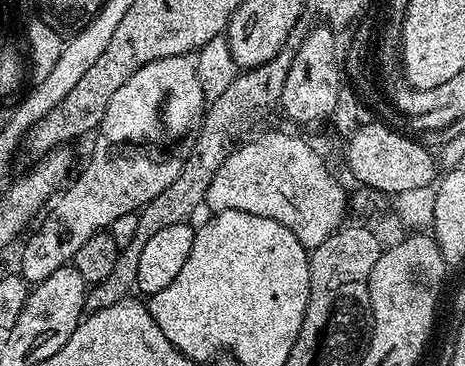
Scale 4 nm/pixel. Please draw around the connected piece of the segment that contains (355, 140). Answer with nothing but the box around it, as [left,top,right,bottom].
[344,120,439,196]

